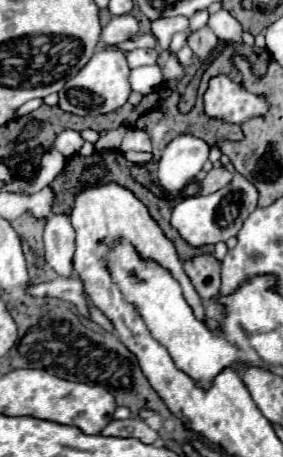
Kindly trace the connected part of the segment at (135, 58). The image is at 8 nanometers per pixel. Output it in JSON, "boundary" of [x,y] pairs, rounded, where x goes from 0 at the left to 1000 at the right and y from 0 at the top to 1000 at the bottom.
{"boundary":[[[491,105],[491,109],[470,109],[470,114],[449,114],[449,136],[456,136],[456,149],[491,149],[491,144],[512,144],[512,140],[555,140],[555,109],[512,109],[512,105]]]}

